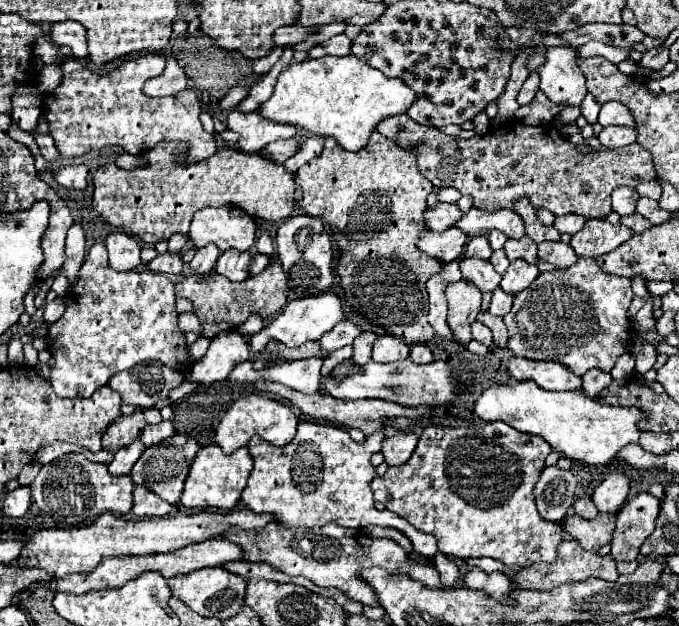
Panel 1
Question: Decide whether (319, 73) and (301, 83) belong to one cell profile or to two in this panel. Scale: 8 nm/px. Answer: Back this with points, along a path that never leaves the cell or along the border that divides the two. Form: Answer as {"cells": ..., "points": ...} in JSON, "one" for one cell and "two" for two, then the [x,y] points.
{"cells":"one","points":[[312,80]]}

